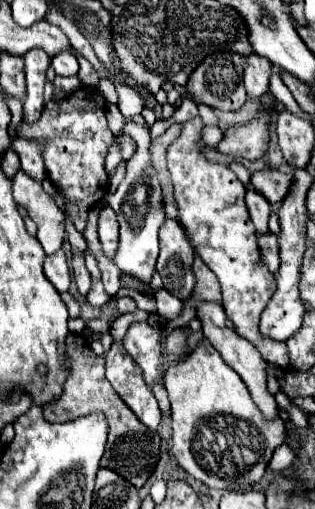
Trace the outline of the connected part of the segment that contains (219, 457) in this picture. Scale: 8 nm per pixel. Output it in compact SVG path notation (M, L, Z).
M202 339L188 353L188 357L168 367L164 375L164 385L172 405L172 453L178 465L192 477L214 489L234 491L258 483L268 467L274 449L284 443L284 421L280 417L266 419L260 413L240 375L220 357L220 353L216 353L216 349L212 349L208 339Z

